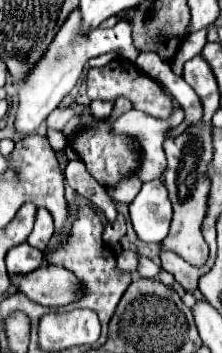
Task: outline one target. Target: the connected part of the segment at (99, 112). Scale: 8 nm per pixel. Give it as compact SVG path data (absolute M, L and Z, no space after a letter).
M93 100L93 102L91 102L91 112L93 112L93 116L95 116L97 120L107 118L109 112L111 112L111 108L113 108L113 104L111 104L109 100Z

